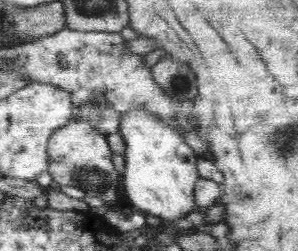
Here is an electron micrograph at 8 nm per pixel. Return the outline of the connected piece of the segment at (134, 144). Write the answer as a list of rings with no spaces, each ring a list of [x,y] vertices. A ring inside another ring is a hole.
[[[138,112],[122,117],[120,135],[128,146],[124,155],[127,161],[124,186],[131,205],[144,215],[161,219],[164,225],[179,225],[179,221],[185,221],[199,211],[195,197],[195,187],[201,180],[199,157],[181,141],[181,137],[177,137],[177,133]]]

